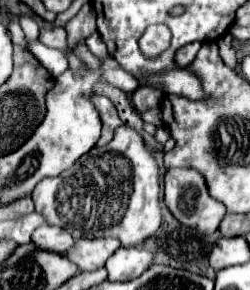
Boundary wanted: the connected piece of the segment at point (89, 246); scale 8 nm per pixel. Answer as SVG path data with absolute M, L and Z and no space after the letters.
M100 237L100 239L80 239L76 245L66 253L70 261L74 261L80 271L94 271L104 267L110 255L116 253L120 241L116 237Z

